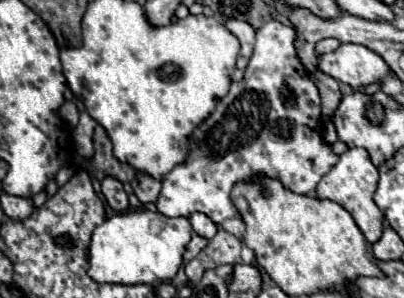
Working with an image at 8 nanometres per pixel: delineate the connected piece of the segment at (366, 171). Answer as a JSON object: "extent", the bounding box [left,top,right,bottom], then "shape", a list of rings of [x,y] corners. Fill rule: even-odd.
{"extent":[317,149,383,243],"shape":[[[347,149],[339,157],[337,165],[333,165],[333,169],[327,175],[323,175],[317,185],[317,197],[335,201],[343,209],[347,209],[353,221],[357,223],[357,227],[361,229],[361,233],[365,235],[367,243],[379,241],[381,231],[383,231],[383,211],[373,201],[377,181],[379,181],[379,173],[377,173],[377,167],[371,163],[369,153],[365,149]]]}

